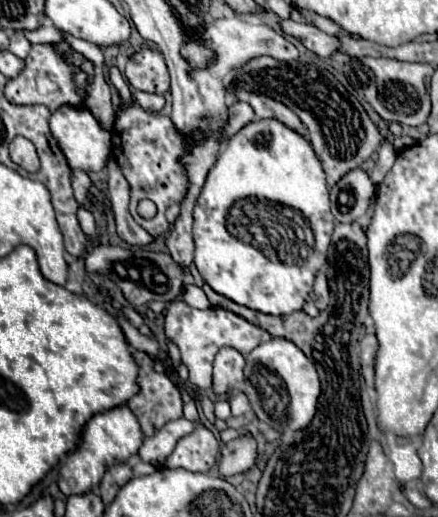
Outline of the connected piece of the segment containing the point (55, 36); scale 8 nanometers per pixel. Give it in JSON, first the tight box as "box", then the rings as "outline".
{"box":[21,19,63,43],"outline":[[[47,19],[43,27],[33,29],[33,31],[22,30],[21,33],[31,41],[31,43],[61,43],[63,33],[53,27],[53,23]]]}

